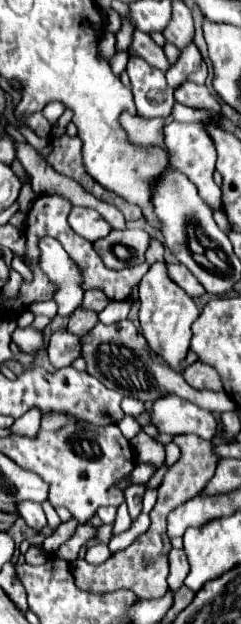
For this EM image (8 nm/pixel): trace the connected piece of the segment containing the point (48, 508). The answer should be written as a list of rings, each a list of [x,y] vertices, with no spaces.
[[[46,500],[42,503],[42,508],[47,518],[47,526],[55,530],[61,524],[61,520],[57,515],[54,507],[48,500]]]

